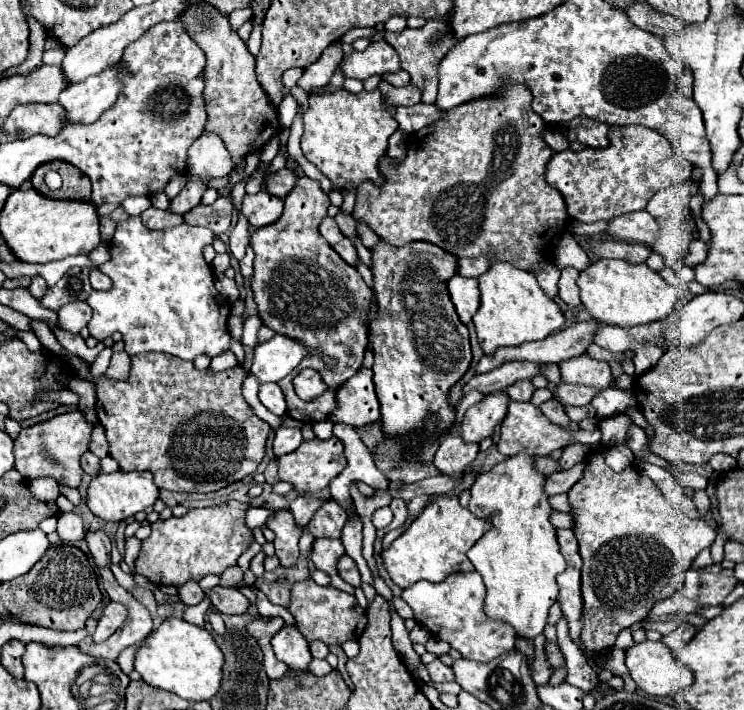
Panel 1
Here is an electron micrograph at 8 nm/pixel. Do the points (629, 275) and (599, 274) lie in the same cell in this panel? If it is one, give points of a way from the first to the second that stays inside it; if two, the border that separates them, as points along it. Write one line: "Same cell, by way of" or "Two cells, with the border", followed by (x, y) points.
Same cell, by way of (613, 280)

